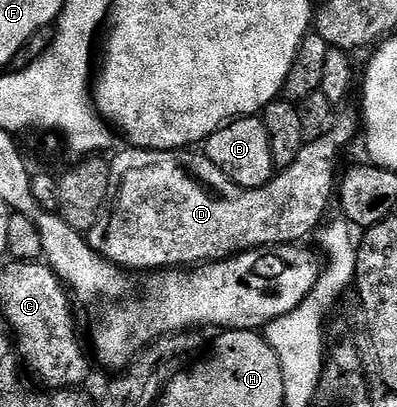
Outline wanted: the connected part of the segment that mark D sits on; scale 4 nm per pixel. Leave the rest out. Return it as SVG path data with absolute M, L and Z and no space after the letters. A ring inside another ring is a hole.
M338 113L328 132L319 136L319 140L306 142L299 156L295 156L295 164L291 164L291 168L274 173L266 186L254 190L244 190L239 188L239 184L227 180L227 176L211 164L204 152L194 152L189 148L144 150L138 146L118 149L109 162L109 199L97 223L87 231L89 247L105 261L126 271L160 272L166 268L189 268L194 264L220 262L235 254L266 246L304 243L305 237L316 235L326 221L325 213L329 210L329 201L334 201L335 183L339 178L337 161L356 134L358 137L358 115L356 118L353 114Z

